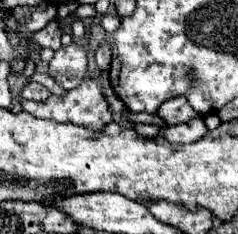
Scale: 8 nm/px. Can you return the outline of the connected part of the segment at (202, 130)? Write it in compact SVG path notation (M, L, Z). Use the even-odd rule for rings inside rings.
M192 118L178 126L166 126L164 138L168 138L168 142L172 142L172 144L190 144L190 142L204 138L206 132L208 132L208 128L204 124L204 118Z

